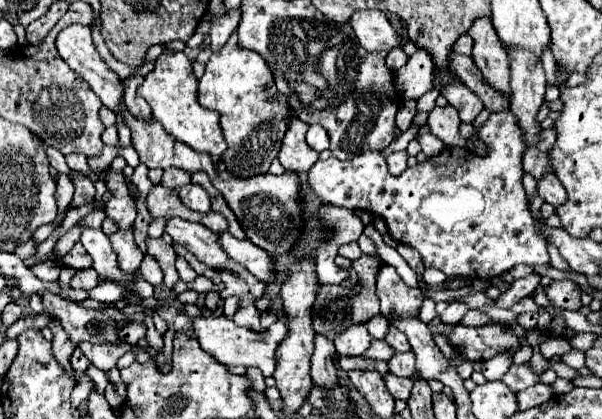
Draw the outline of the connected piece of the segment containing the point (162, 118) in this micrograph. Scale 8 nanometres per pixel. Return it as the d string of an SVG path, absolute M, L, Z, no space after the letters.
M162 53L156 61L154 71L144 77L144 85L140 87L138 95L144 97L152 107L152 117L156 117L156 121L160 121L164 129L172 133L178 141L186 143L198 153L210 153L214 163L222 159L222 153L226 151L226 141L218 123L220 113L210 111L198 103L198 79L192 73L192 61L184 53Z

